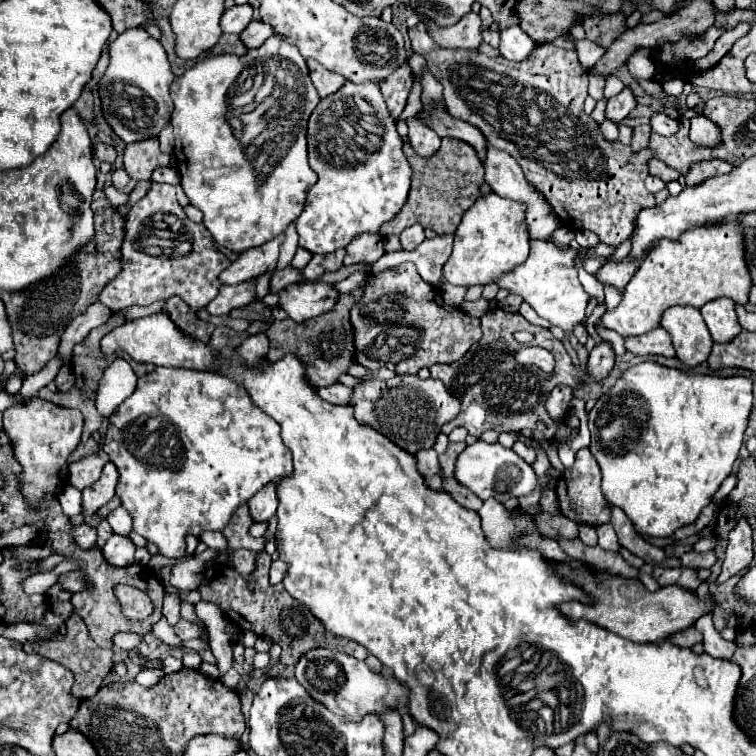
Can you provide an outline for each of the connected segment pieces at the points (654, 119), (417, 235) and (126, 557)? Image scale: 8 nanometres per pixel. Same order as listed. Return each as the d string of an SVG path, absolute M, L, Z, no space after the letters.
M654 112L650 116L650 126L654 132L658 132L662 136L672 136L678 130L678 120L674 120L662 112Z
M414 224L410 228L406 228L402 234L400 234L400 244L402 244L402 250L414 250L418 244L424 242L424 228L420 224Z
M112 534L108 538L108 542L102 548L104 558L112 564L112 566L126 566L134 562L134 552L136 552L136 544L132 542L130 536L120 536L120 534Z

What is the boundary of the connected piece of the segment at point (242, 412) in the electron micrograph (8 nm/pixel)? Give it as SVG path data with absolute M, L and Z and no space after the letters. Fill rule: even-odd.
M158 366L154 372L138 378L138 386L132 392L132 396L128 396L116 408L116 412L110 416L110 426L106 432L106 454L110 456L110 462L114 462L118 468L120 478L118 478L118 486L116 486L116 496L120 498L120 502L128 510L128 514L132 516L132 522L134 522L132 530L136 530L148 542L156 544L160 548L160 554L164 554L168 558L180 558L180 556L188 555L186 551L188 534L194 534L196 538L200 538L200 534L206 530L222 530L230 522L232 514L242 504L246 504L262 486L266 486L268 482L280 480L292 472L292 456L280 438L280 426L274 422L274 418L270 418L266 412L262 412L250 400L244 386L240 386L220 374L214 374L214 372L198 372L198 370L186 370L186 368Z

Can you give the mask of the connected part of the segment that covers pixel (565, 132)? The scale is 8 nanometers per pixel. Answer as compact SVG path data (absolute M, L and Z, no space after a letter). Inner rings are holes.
M422 22L410 28L408 34L412 40L412 50L426 58L428 70L442 82L448 114L480 128L494 148L514 156L526 178L546 194L566 228L592 230L598 234L602 244L612 248L618 248L630 238L636 212L656 204L654 194L650 194L644 186L648 176L646 164L652 158L652 152L648 148L642 152L632 152L630 146L624 146L618 140L604 140L598 124L584 112L584 100L588 96L588 68L580 64L574 50L542 44L532 52L534 56L530 60L514 64L502 56L488 58L478 50L438 48Z

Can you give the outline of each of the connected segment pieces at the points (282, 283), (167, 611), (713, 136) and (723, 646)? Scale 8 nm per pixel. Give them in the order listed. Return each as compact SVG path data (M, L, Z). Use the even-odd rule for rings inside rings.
M286 266L278 272L274 272L274 276L270 280L270 290L278 292L278 290L282 290L282 288L286 288L298 280L302 280L302 270L296 270L294 266Z
M166 592L162 614L164 614L164 618L168 620L170 626L174 626L180 620L180 598L176 594L168 594Z
M694 116L690 120L690 138L696 144L702 146L714 146L716 140L720 140L720 134L716 132L718 128L706 118L706 116Z
M706 614L702 616L694 628L702 634L702 644L704 644L704 650L710 654L710 656L716 656L716 658L732 658L734 652L736 652L736 644L734 642L728 642L720 636L720 632L712 626L712 614Z

